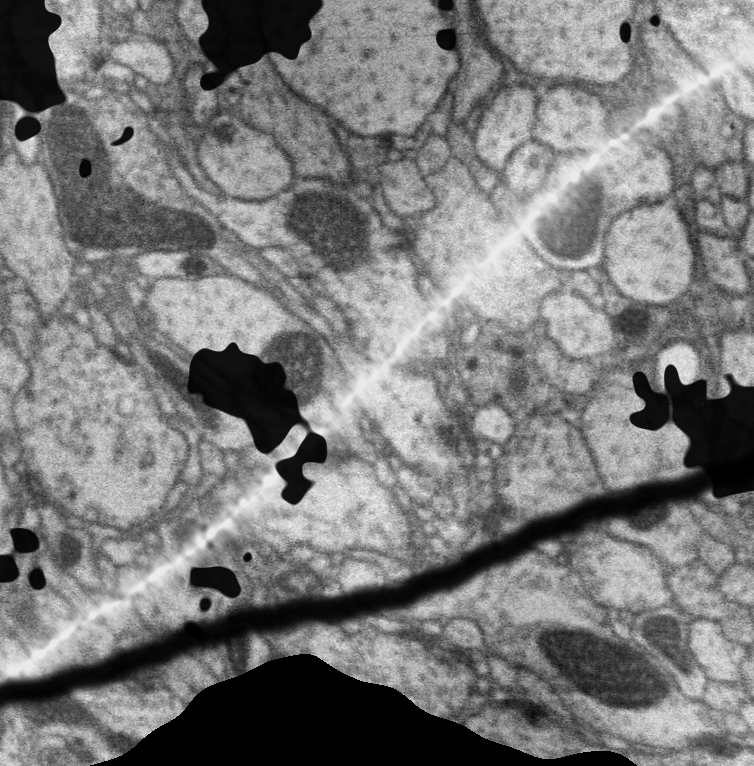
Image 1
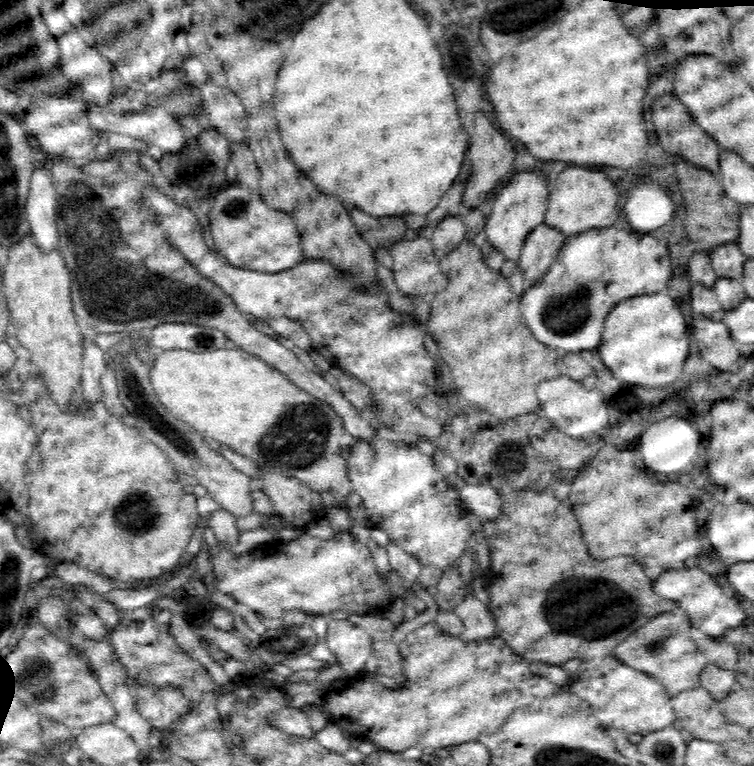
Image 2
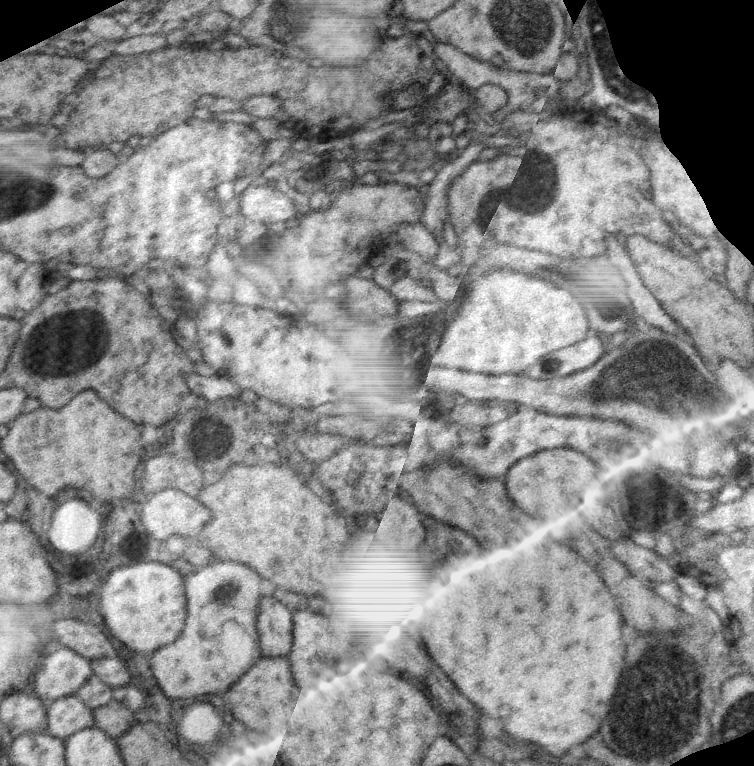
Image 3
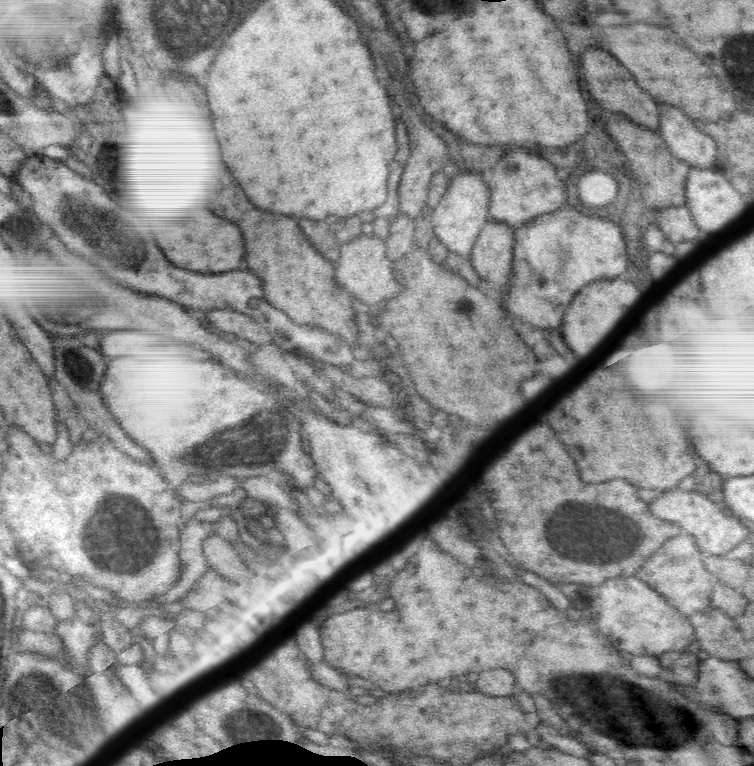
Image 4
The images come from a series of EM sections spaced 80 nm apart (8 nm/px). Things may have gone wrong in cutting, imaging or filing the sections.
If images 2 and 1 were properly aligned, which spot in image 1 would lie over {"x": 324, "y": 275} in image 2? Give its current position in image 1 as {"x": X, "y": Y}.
{"x": 310, "y": 204}

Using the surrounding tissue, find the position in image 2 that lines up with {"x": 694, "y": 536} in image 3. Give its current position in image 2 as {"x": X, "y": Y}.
{"x": 171, "y": 123}

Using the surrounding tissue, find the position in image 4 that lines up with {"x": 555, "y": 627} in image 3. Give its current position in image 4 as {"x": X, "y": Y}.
{"x": 274, "y": 99}

